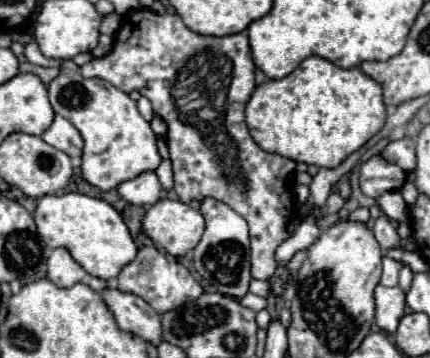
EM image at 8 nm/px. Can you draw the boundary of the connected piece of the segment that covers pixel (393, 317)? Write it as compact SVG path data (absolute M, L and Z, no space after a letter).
M379 284L375 288L375 304L375 324L385 332L395 332L399 320L403 318L405 292L399 286L387 288Z

